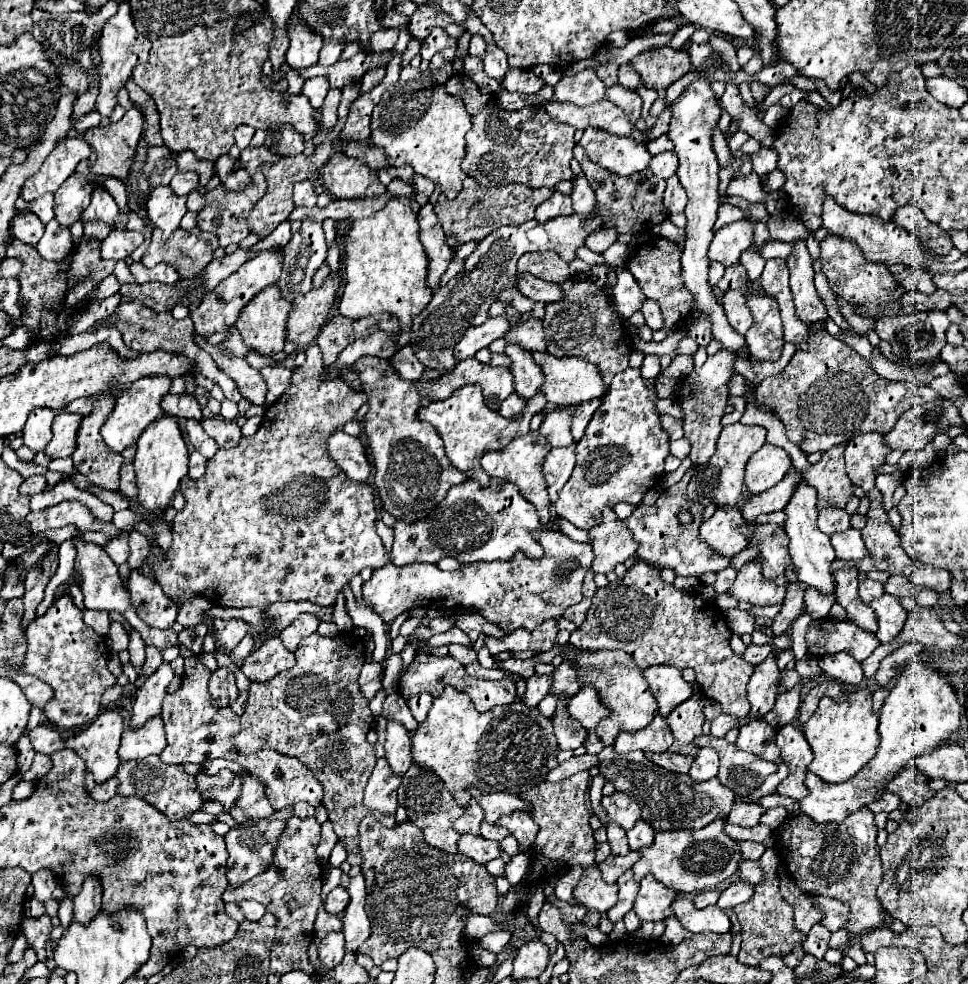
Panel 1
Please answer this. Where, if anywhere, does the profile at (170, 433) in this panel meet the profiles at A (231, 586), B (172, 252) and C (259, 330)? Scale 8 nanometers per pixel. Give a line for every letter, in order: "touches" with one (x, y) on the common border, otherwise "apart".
A: touches (180, 481)
B: apart
C: apart

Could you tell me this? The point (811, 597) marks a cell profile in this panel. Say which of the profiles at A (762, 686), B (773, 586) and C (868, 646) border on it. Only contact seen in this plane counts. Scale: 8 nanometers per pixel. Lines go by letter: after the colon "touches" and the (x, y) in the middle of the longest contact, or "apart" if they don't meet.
A: apart
B: apart
C: touches (819, 618)

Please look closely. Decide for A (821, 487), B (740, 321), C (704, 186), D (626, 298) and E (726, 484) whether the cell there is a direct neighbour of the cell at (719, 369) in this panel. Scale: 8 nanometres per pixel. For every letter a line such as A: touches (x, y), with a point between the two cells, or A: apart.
A: apart
B: apart
C: touches (731, 350)
D: apart
E: touches (714, 451)

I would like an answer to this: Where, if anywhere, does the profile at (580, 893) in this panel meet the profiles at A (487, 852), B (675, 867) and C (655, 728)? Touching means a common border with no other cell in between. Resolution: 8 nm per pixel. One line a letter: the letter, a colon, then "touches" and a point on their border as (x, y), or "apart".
A: apart
B: apart
C: apart

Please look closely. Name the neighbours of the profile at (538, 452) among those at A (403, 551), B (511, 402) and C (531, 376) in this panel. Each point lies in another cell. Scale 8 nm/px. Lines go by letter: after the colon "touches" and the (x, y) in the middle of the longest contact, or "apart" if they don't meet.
A: touches (524, 498)
B: apart
C: apart

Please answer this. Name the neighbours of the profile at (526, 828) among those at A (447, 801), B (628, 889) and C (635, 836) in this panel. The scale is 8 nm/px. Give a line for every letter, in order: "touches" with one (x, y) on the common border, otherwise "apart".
A: apart
B: apart
C: apart

